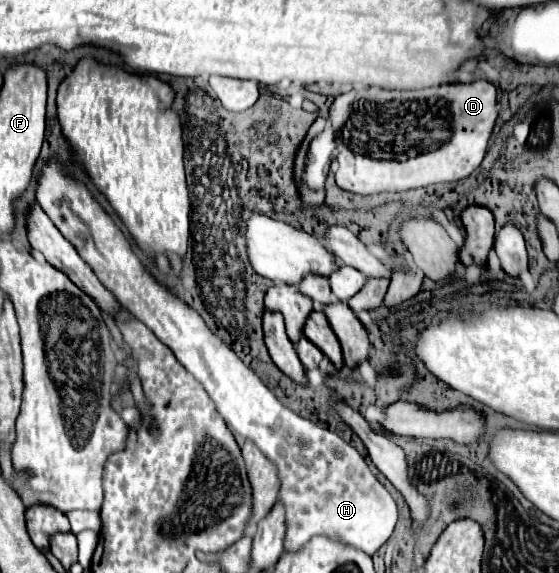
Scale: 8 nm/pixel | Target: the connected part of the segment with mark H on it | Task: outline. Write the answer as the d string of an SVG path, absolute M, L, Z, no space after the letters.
M49 161L43 169L37 185L37 203L63 237L75 245L101 283L115 293L119 303L145 323L203 385L227 427L255 443L255 447L273 461L281 481L279 501L285 507L285 551L297 553L311 537L325 535L355 549L363 549L367 555L377 553L395 529L397 505L357 449L345 443L337 433L299 417L279 403L233 349L209 331L197 311L189 309L143 269L125 235L91 197L87 187L65 177L55 161Z

